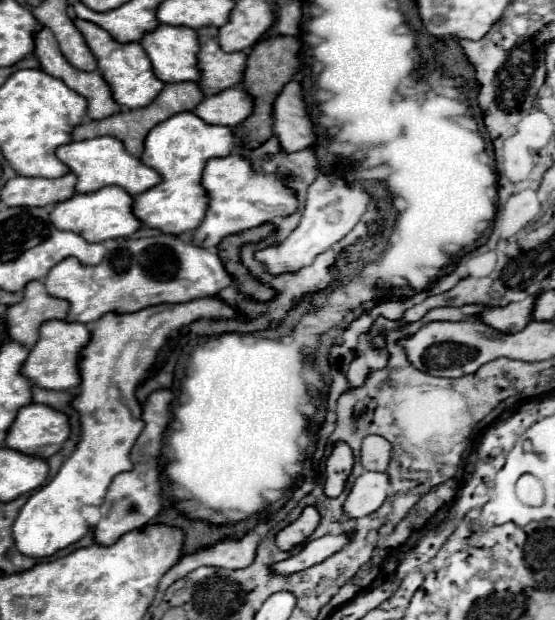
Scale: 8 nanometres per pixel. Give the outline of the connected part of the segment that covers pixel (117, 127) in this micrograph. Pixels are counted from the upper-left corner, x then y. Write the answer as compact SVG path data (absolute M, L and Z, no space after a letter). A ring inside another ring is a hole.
M178 82L178 84L164 84L164 88L160 90L160 94L154 98L152 104L138 108L138 110L120 110L118 114L112 114L104 120L84 120L82 124L78 124L72 132L72 140L86 140L86 138L96 138L96 136L112 136L118 138L126 150L134 156L142 154L144 148L144 138L146 134L160 122L168 120L170 116L178 114L178 112L192 112L196 108L196 104L202 100L202 92L198 88L196 82Z

